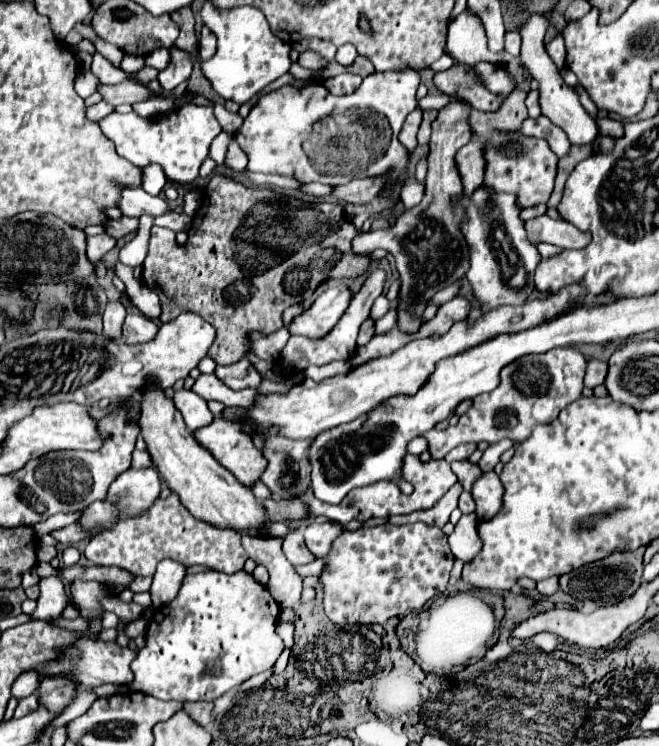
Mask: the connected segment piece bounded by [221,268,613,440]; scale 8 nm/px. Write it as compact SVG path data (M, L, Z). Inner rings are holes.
M605 268L599 274L587 276L583 280L583 284L567 286L567 288L559 290L557 294L549 294L545 300L529 300L523 306L495 308L495 310L479 316L473 326L469 326L467 320L461 320L461 322L453 324L449 334L443 334L437 338L433 336L433 338L425 338L425 340L413 340L389 356L373 358L357 368L351 368L347 374L337 374L337 376L325 378L321 382L305 378L301 384L291 386L289 392L285 392L285 394L257 394L253 406L225 408L221 418L227 418L229 422L239 422L241 430L245 430L245 434L249 434L249 436L253 432L265 436L265 430L269 430L269 426L277 426L277 430L281 430L281 434L285 434L285 438L295 438L295 440L315 438L321 430L349 422L349 420L357 418L359 414L373 410L377 404L385 402L391 396L415 394L427 382L429 374L435 368L435 362L439 362L441 358L463 352L471 346L477 346L477 344L497 336L497 334L513 334L513 332L533 328L541 322L549 322L559 316L559 312L563 310L563 306L567 302L571 302L573 298L577 298L585 292L593 292L593 294L605 292L611 276L613 276L613 270ZM515 316L523 316L523 318L513 324L511 318L515 318Z

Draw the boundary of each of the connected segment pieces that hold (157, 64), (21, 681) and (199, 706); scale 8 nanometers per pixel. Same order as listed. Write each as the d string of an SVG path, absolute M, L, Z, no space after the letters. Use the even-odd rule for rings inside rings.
M153 50L153 54L149 54L149 58L145 58L145 64L153 66L157 70L163 70L165 68L165 60L167 60L165 50Z
M37 668L21 674L21 676L17 678L17 682L13 684L13 696L17 696L17 698L21 700L21 698L33 694L33 692L37 690L39 682L41 682L41 678L37 678Z
M185 702L183 704L183 712L187 712L201 726L211 724L211 708L213 708L213 702Z

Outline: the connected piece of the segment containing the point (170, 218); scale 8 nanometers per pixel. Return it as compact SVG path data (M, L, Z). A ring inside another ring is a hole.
M171 212L171 214L163 214L163 216L155 218L155 224L163 226L163 228L169 228L173 232L189 232L191 222L193 222L193 218L187 216L185 212L181 212L181 214Z

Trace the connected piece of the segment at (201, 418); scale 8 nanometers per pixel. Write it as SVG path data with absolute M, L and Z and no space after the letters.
M179 390L173 394L173 402L177 410L183 414L187 430L193 434L197 428L207 426L213 420L213 414L207 408L207 402L197 396L193 390Z

